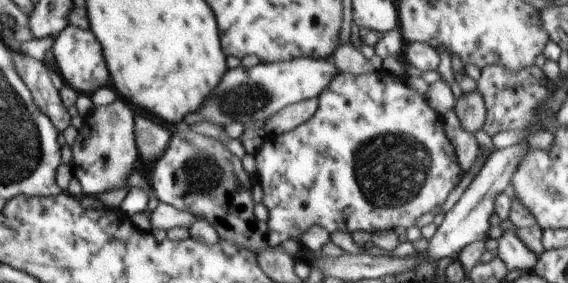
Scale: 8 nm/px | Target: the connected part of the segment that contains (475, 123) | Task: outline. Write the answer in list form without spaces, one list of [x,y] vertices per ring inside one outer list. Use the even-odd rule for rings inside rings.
[[[478,88],[468,94],[462,94],[456,101],[454,112],[460,120],[462,130],[466,130],[468,134],[474,134],[483,128],[486,122],[486,104]]]

